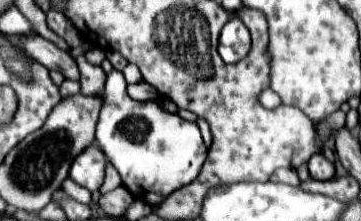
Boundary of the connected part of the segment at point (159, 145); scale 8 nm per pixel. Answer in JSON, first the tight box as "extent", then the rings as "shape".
{"extent":[96,71,208,205],"shape":[[[120,71],[107,74],[104,88],[104,105],[96,127],[96,143],[108,161],[122,177],[122,185],[144,203],[158,205],[176,189],[192,183],[206,157],[208,147],[202,141],[200,129],[194,121],[186,121],[162,109],[156,99],[134,101],[126,95],[127,83]]]}

